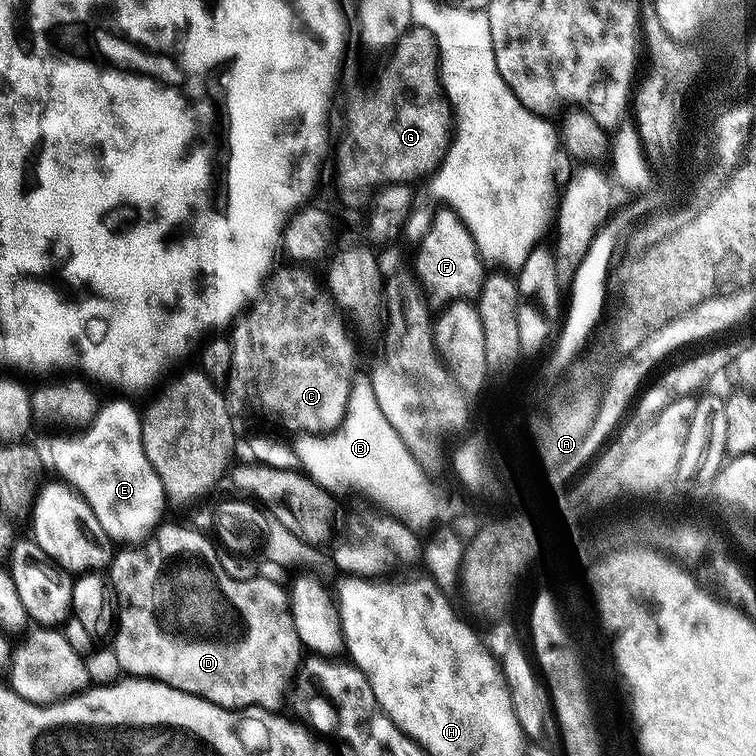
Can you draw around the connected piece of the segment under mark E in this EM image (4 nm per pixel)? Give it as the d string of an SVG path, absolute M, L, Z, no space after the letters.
M116 398L113 404L105 403L101 407L100 411L96 413L95 418L92 420L91 424L87 428L83 429L79 434L73 435L76 436L73 440L48 440L44 445L39 445L38 451L40 453L40 461L44 464L45 469L57 472L59 479L63 483L67 484L69 488L73 489L77 496L80 496L81 499L88 504L90 510L94 514L94 518L98 520L98 526L102 526L105 537L109 541L115 542L115 540L121 540L120 544L124 546L135 546L148 539L153 532L156 531L158 525L161 523L164 508L166 509L166 501L164 498L164 491L162 490L160 479L156 474L154 474L150 462L146 458L146 454L142 450L142 430L140 429L140 418L141 413L139 411L135 412L130 405L127 404L127 399Z

